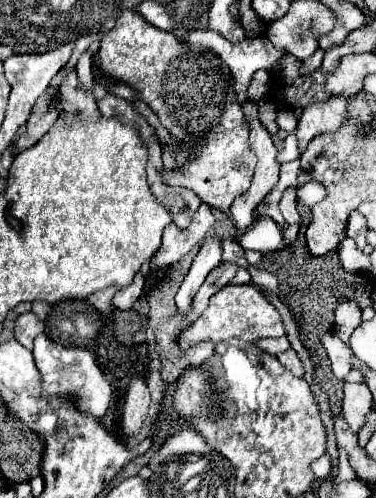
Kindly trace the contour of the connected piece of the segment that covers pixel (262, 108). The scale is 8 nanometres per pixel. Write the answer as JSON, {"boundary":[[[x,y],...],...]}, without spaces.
{"boundary":[[[259,101],[257,105],[259,105],[259,119],[261,119],[261,123],[267,127],[267,131],[269,131],[271,135],[275,135],[275,133],[279,131],[279,127],[277,127],[277,123],[275,123],[277,107],[275,107],[273,103],[269,103],[269,101]]]}

